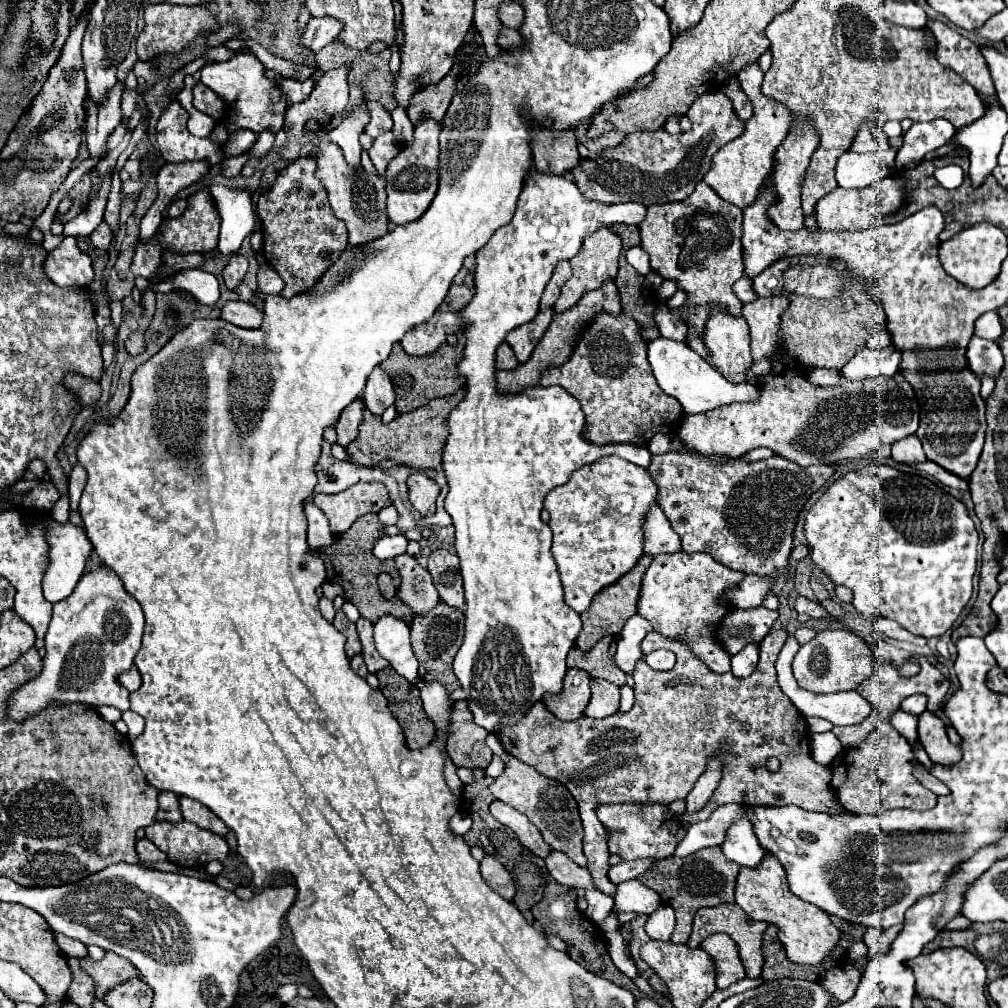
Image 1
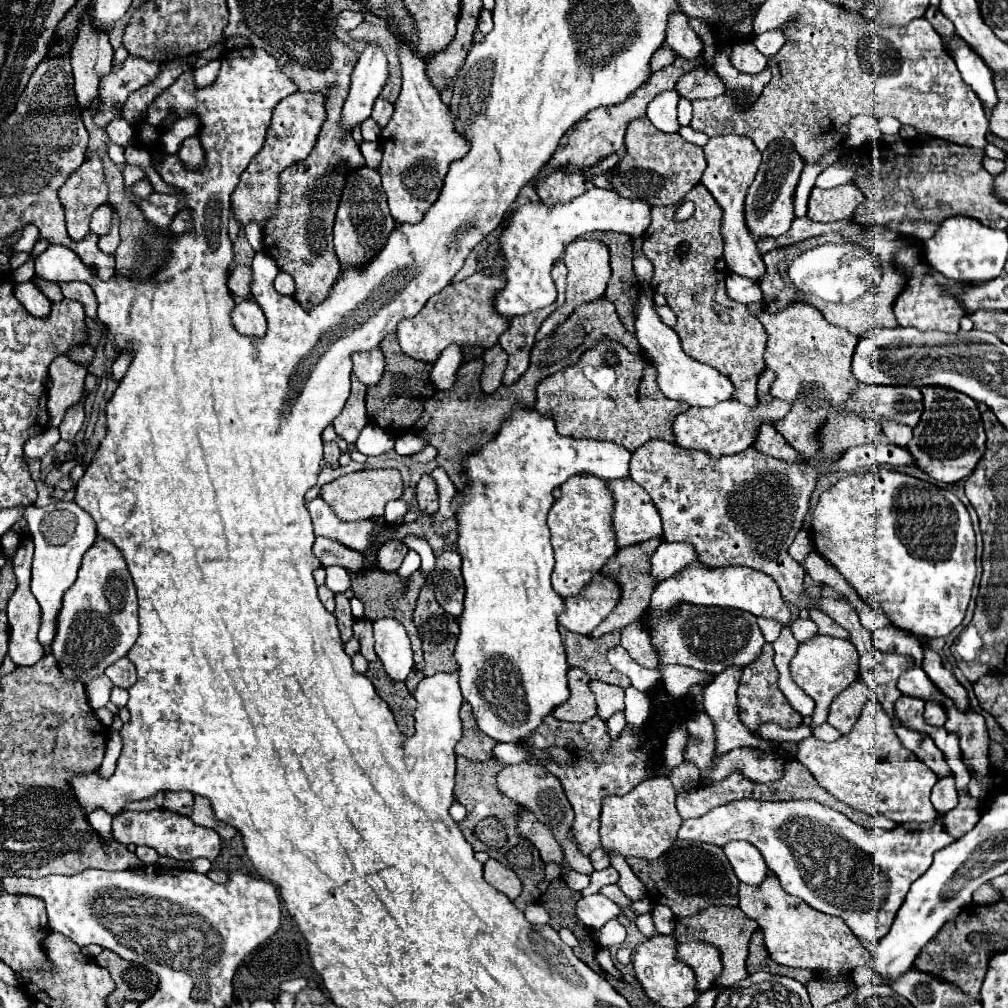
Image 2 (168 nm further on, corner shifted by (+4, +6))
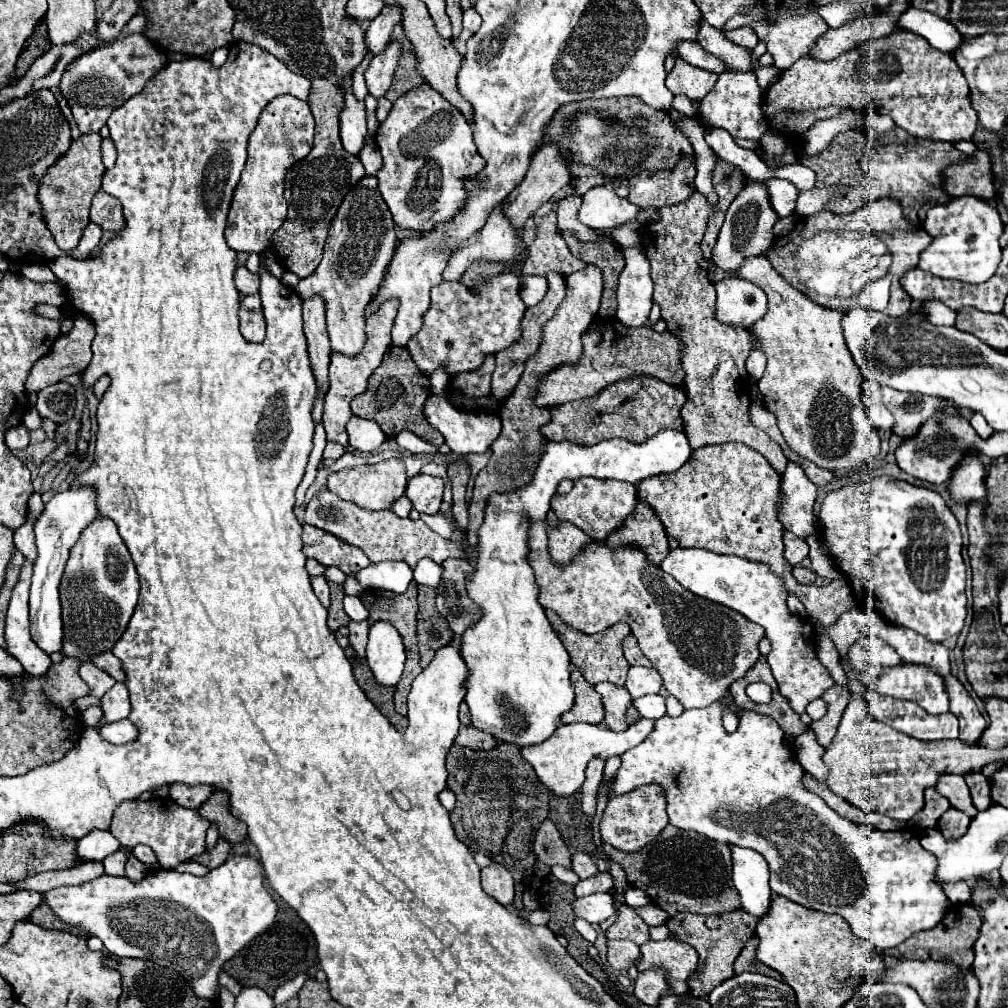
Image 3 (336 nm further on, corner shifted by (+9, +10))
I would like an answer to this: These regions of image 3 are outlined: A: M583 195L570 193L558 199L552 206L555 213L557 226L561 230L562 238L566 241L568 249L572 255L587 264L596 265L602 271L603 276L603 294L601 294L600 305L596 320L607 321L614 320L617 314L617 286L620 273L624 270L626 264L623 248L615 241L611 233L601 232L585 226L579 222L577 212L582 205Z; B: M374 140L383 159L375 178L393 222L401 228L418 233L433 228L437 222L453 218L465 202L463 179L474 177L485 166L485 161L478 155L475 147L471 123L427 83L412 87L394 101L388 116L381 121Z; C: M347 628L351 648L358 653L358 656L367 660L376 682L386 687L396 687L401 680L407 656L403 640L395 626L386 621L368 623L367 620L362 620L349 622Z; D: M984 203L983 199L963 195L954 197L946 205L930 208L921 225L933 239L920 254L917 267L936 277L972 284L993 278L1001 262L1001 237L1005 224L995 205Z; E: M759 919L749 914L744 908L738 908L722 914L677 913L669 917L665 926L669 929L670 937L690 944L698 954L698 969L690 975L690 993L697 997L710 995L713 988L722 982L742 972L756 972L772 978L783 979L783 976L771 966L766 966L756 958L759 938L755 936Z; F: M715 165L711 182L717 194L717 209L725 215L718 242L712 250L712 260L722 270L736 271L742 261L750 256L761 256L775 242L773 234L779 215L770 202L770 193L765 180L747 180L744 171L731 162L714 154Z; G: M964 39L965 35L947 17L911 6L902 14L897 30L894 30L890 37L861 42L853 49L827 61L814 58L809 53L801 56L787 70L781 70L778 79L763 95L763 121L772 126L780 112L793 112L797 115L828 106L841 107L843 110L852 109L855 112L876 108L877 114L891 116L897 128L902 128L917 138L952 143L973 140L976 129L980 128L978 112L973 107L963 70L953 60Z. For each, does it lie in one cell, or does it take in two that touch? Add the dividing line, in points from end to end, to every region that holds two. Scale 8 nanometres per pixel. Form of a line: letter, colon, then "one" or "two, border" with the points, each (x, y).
A: two, border (561, 232), (566, 230), (583, 240), (590, 241), (594, 241), (602, 232)
B: one
C: two, border (371, 623), (368, 629), (364, 657)
D: one
E: two, border (754, 935), (745, 942), (735, 958), (733, 963), (735, 973)
F: two, border (748, 180), (729, 204), (725, 215)
G: two, border (898, 28), (918, 33), (936, 49), (952, 57)

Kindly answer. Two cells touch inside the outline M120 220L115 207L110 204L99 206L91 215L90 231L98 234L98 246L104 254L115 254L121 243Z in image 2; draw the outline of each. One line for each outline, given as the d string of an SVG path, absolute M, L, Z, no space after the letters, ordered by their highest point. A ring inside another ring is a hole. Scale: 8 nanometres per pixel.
M110 204L99 206L91 215L90 231L100 237L109 234L113 224L113 210Z
M112 206L111 209L113 210L113 224L111 224L111 230L109 231L109 234L99 237L97 242L97 247L99 247L104 254L115 254L117 248L119 247L118 245L121 243L121 235L119 234L121 222L115 207Z

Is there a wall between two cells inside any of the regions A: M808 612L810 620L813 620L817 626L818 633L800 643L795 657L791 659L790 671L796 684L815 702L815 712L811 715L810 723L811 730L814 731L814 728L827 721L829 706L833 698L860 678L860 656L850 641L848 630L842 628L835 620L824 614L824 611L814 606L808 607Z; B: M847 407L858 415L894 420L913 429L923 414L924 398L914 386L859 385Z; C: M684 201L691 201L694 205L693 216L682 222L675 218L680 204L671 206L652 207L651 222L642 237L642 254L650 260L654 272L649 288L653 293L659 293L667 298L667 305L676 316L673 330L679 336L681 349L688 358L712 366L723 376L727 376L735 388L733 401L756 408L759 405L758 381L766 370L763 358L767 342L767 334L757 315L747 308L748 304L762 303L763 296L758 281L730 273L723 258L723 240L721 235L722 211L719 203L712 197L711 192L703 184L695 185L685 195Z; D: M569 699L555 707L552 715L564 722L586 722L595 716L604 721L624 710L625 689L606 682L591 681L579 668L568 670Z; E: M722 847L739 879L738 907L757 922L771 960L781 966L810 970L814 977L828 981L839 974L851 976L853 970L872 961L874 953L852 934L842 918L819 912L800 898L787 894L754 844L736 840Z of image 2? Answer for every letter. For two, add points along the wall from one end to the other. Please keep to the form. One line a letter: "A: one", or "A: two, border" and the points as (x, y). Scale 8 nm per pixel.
A: two, border (818, 633), (840, 637), (849, 641)
B: one
C: two, border (730, 273), (725, 279), (725, 290), (734, 301), (739, 301), (746, 305)
D: two, border (591, 681), (589, 689), (593, 694), (598, 714)
E: two, border (770, 873), (758, 885), (740, 883)

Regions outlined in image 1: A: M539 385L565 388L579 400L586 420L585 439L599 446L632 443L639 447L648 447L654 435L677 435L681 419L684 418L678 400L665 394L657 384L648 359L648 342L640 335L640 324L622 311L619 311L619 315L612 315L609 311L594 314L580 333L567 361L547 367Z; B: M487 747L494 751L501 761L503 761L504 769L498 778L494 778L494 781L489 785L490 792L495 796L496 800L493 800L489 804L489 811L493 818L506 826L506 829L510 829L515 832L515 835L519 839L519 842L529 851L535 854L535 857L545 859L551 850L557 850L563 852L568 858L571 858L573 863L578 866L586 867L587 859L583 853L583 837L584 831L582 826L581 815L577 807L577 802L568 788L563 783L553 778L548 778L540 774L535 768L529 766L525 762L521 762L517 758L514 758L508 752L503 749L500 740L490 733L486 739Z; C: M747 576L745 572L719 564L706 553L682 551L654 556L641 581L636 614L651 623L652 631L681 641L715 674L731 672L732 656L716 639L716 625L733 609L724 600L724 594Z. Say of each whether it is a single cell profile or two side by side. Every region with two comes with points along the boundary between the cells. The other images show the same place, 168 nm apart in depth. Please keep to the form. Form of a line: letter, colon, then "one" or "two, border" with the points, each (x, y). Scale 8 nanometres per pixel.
A: one
B: two, border (496, 800), (499, 799), (520, 811), (536, 827), (542, 839), (552, 849)
C: one

